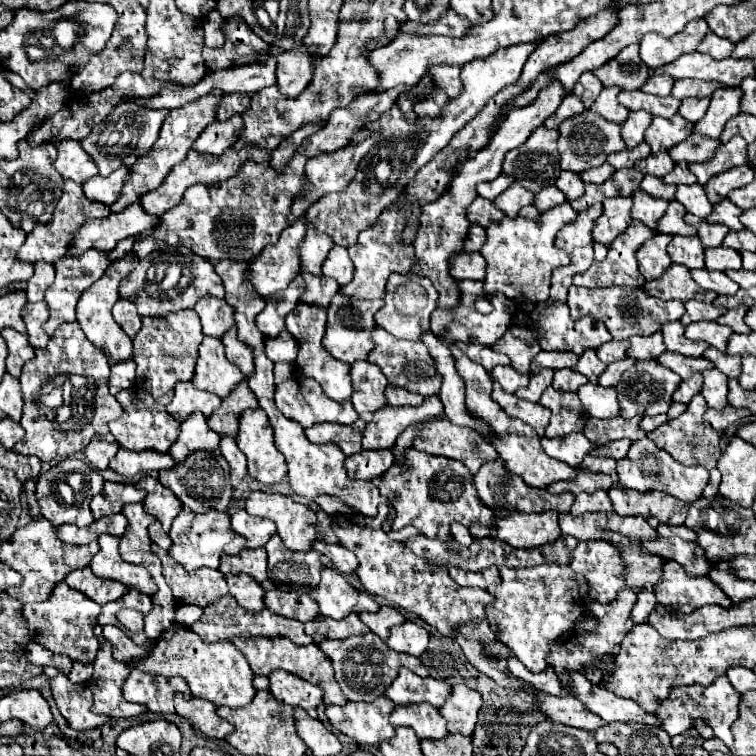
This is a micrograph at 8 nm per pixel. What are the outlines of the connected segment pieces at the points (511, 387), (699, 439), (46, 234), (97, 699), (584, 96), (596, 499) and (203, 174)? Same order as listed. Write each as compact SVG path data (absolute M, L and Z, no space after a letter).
M501 365L495 367L495 369L491 371L491 375L493 375L493 379L503 387L505 393L515 393L519 387L527 385L527 381L529 381L529 375L515 373L515 369L511 369L511 367L501 367Z
M695 395L689 401L685 413L681 413L677 419L663 423L655 431L647 433L647 437L651 437L655 441L655 445L659 449L667 451L675 461L679 461L683 465L701 465L711 471L717 467L717 461L721 457L721 435L715 433L713 429L705 427L705 423L703 423L705 409L707 409L707 401L701 395Z
M65 181L65 187L63 187L63 195L55 207L55 213L53 213L53 219L49 223L37 223L35 229L27 235L23 247L17 251L17 257L21 261L27 261L27 263L37 263L37 261L45 261L45 263L55 263L59 257L65 257L65 253L71 249L73 245L73 233L89 219L89 217L97 217L97 219L103 219L111 213L109 205L103 205L99 201L93 201L93 199L87 199L83 195L83 187L81 183L75 183L75 181Z
M103 641L93 661L93 677L89 681L93 691L93 713L109 717L135 717L147 707L129 703L121 695L121 687L131 671L129 663L119 663L111 657L111 643Z
M587 71L579 79L579 85L575 85L573 93L579 95L581 101L583 101L583 105L585 105L585 109L589 109L595 103L597 95L601 93L601 89L603 89L603 85L599 85L599 81L595 81L595 75L591 71Z
M597 489L595 493L579 493L575 497L571 513L583 515L583 513L589 513L589 511L607 511L607 513L613 511L613 505L611 505L611 499L609 499L607 491Z
M249 145L243 147L241 151L233 147L229 147L223 155L209 155L209 153L199 153L199 151L193 151L187 155L187 161L181 161L179 165L175 165L175 169L171 169L171 173L163 179L163 183L159 185L159 189L151 191L151 193L145 193L139 201L143 205L143 209L151 215L157 215L161 217L165 211L169 211L171 207L179 205L185 189L193 183L205 183L205 185L213 185L213 183L219 183L219 181L227 181L229 177L233 177L235 173L239 173L239 167L245 163L245 161L257 161L257 163L269 163L271 159L271 151L269 149L263 149L259 145Z

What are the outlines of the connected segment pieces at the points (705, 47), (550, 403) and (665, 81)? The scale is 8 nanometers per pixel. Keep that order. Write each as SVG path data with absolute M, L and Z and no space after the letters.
M707 33L707 41L703 41L703 45L699 45L697 51L707 53L713 59L727 59L727 57L731 57L733 49L735 49L735 43L723 39L723 37L715 35L715 33Z
M549 387L541 395L539 403L551 409L551 421L545 429L545 437L549 437L549 439L583 431L583 427L589 419L577 393L565 393L565 391L557 391L557 389Z
M651 75L651 81L647 81L647 85L643 85L643 91L645 91L645 93L659 95L659 97L671 95L671 89L673 89L671 77L663 77L663 75L659 75L659 77Z

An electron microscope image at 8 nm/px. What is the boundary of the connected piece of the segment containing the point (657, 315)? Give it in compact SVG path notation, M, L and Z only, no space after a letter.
M571 285L567 305L571 309L571 317L591 317L595 321L603 321L613 339L629 339L633 335L647 337L661 329L665 321L679 319L683 315L683 301L661 301L647 295L641 287L607 287L607 289L587 289Z

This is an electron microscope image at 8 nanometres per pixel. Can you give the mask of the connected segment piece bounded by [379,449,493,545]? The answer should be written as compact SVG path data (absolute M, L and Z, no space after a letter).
M417 449L407 451L407 463L411 469L399 469L399 465L391 465L391 469L383 475L379 491L389 503L395 507L395 519L391 521L391 529L399 531L407 525L417 527L425 537L439 539L445 545L453 543L453 535L449 531L451 523L463 523L471 527L473 523L481 523L491 527L493 513L483 501L475 499L475 485L471 471L461 461L451 461L447 457L427 457L427 453L419 453Z

